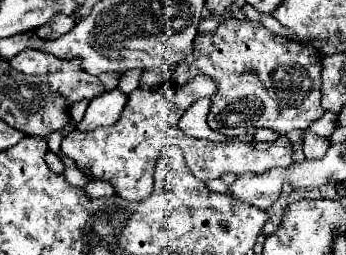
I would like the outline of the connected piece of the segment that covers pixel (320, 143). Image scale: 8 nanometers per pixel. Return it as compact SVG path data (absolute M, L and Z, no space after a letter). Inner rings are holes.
M305 131L303 135L303 153L305 159L321 159L329 149L329 141L325 137L319 137L311 131Z

